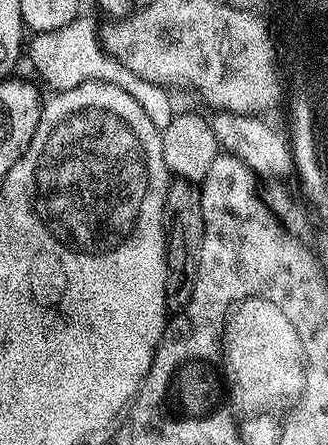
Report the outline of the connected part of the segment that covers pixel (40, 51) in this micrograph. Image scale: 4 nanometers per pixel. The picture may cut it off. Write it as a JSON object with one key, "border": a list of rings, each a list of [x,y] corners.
{"border":[[[78,16],[75,20],[71,20],[71,24],[63,24],[63,28],[55,28],[55,32],[33,34],[30,42],[28,39],[27,62],[29,58],[34,72],[50,86],[50,91],[53,92],[79,88],[79,84],[84,82],[115,84],[123,88],[123,92],[139,100],[139,108],[147,112],[151,124],[155,124],[157,130],[165,130],[167,124],[171,124],[175,113],[173,102],[169,99],[170,91],[166,87],[157,86],[154,82],[148,82],[135,76],[131,68],[127,68],[119,60],[111,57],[105,47],[101,45],[98,23],[95,24],[91,19],[85,17]]]}

